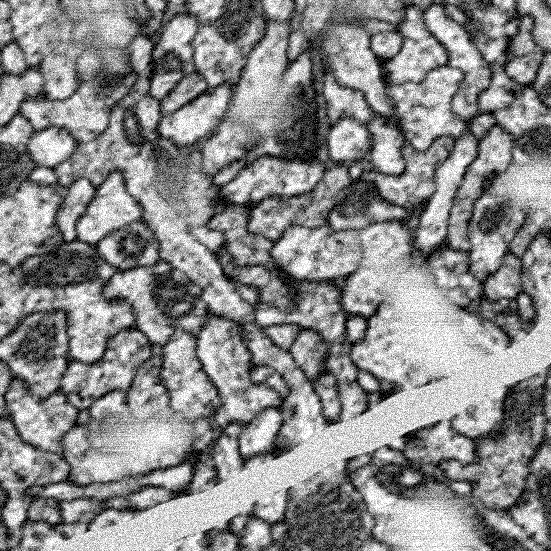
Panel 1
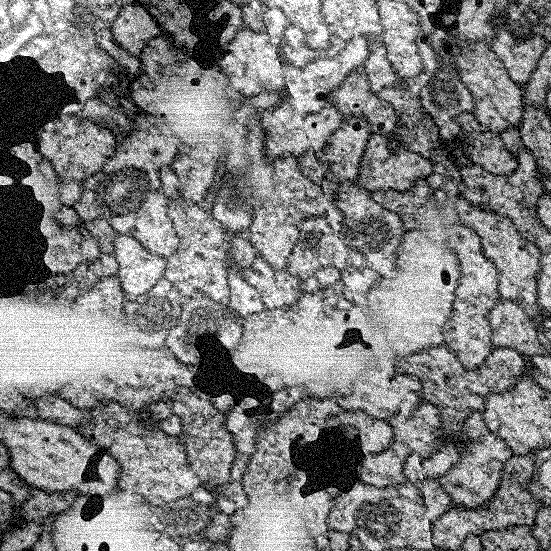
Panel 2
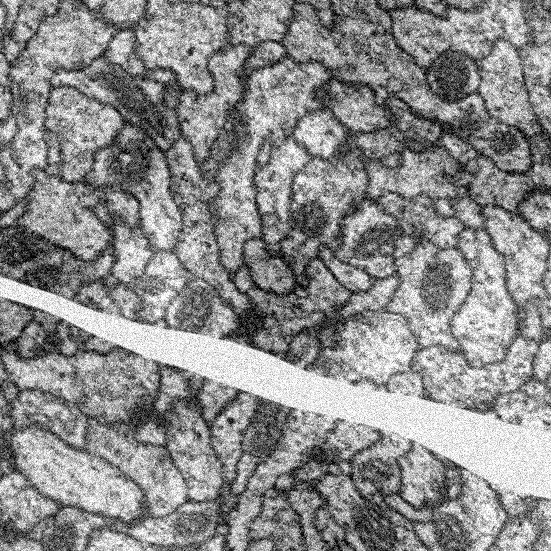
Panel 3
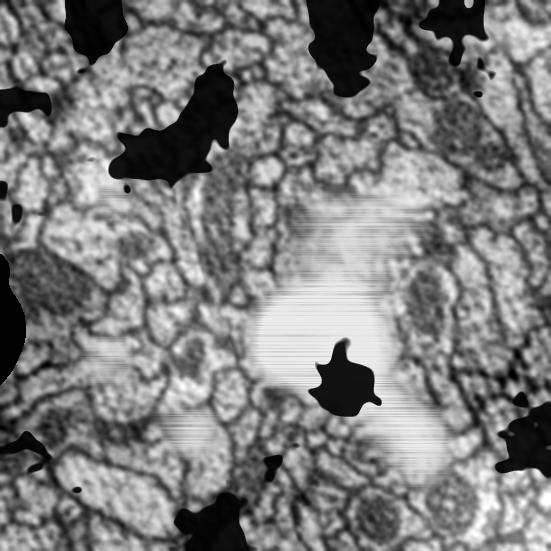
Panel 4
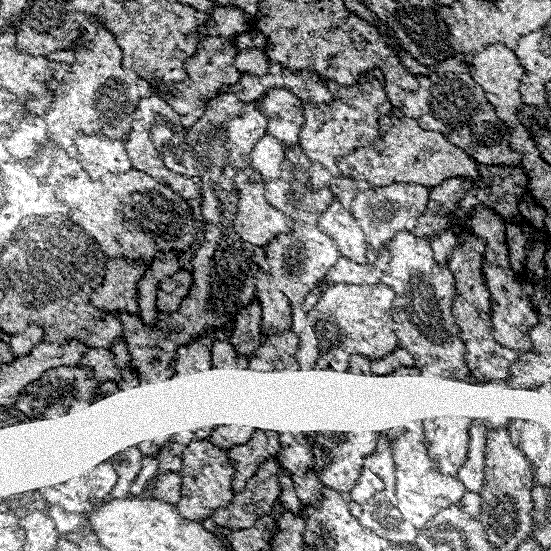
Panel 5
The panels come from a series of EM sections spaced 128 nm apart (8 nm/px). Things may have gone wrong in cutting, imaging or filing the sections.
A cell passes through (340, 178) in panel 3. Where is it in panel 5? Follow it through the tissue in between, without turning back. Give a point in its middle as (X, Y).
(295, 261)

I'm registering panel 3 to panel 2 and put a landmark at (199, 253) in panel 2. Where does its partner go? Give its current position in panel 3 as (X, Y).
(199, 223)

